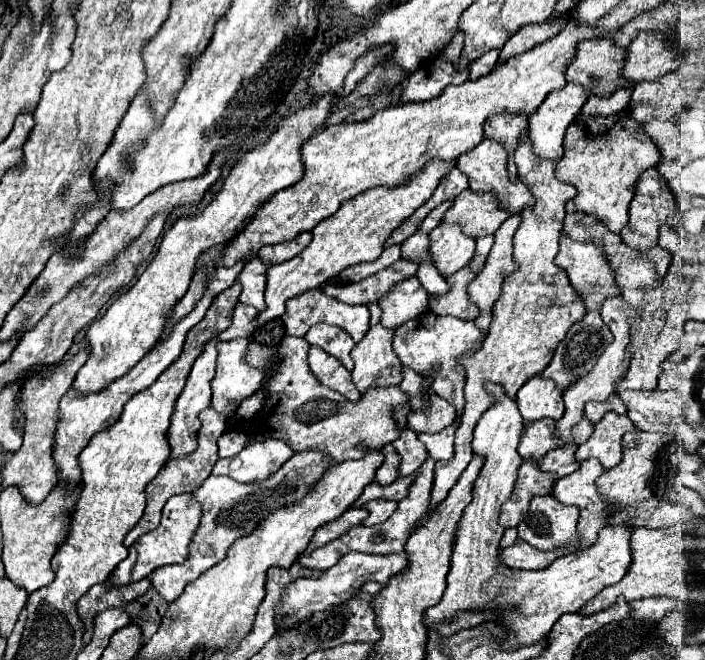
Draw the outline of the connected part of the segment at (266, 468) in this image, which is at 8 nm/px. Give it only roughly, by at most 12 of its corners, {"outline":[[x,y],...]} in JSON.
{"outline":[[255,441],[219,459],[213,475],[265,481],[293,451],[283,441]]}

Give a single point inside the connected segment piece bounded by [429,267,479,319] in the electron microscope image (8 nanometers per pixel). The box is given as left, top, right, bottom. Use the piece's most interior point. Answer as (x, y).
(456, 302)

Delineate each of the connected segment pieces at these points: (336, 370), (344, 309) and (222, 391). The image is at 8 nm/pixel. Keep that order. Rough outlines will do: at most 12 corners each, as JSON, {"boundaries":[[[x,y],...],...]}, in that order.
{"boundaries":[[[311,347],[309,367],[325,387],[357,401],[351,373],[323,349]],[[309,289],[287,301],[285,335],[305,337],[317,323],[337,325],[359,343],[365,305]],[[247,339],[217,343],[211,407],[227,415],[263,373],[245,365]]]}

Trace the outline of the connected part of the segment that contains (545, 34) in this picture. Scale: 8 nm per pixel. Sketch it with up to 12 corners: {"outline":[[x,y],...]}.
{"outline":[[569,13],[553,25],[519,29],[499,51],[499,63],[555,37]]}

